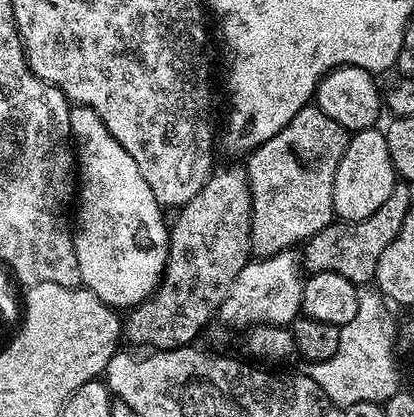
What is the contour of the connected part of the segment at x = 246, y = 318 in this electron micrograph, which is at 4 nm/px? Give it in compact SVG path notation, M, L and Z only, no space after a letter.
M294 250L278 252L275 256L252 258L236 274L228 298L218 308L217 323L226 328L249 329L259 324L289 326L298 319L302 311L302 286L304 283L304 264L299 253Z

